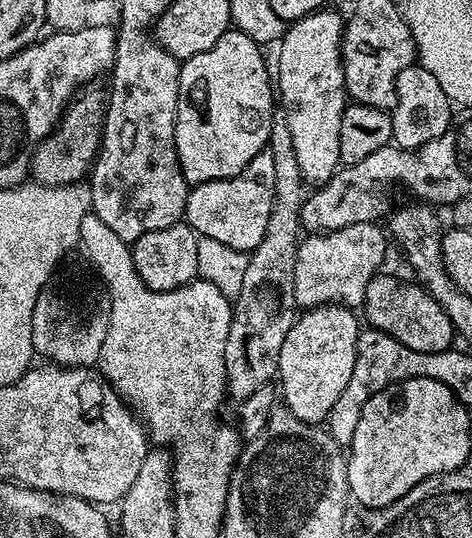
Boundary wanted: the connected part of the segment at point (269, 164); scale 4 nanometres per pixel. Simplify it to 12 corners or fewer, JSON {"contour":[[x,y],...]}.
{"contour":[[273,156],[192,185],[185,221],[250,252],[269,228]]}

